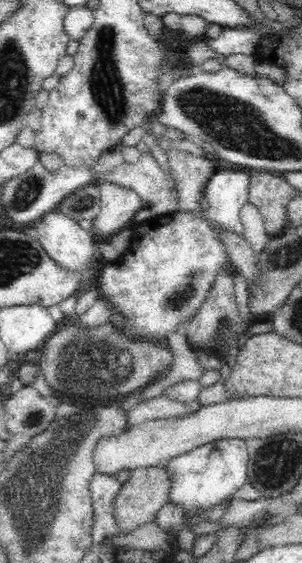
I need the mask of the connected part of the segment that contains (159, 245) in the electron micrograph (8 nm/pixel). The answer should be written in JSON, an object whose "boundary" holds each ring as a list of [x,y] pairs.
{"boundary":[[[176,210],[139,224],[127,253],[101,271],[97,280],[99,294],[133,316],[135,321],[129,328],[135,336],[159,339],[157,333],[166,336],[169,331],[182,331],[184,320],[205,300],[216,266],[227,261],[231,265],[226,247],[214,237],[208,225],[189,214],[184,218]]]}

